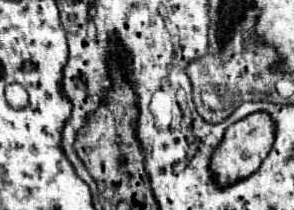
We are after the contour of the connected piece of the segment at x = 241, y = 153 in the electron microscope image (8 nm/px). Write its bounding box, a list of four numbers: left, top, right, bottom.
[211,112,275,184]

